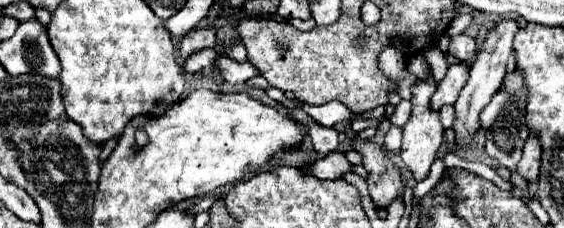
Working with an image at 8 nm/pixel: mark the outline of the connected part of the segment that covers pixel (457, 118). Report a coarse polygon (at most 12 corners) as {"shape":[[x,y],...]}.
{"shape":[[502,20],[486,34],[454,104],[456,148],[472,144],[478,116],[498,92],[518,32]]}

